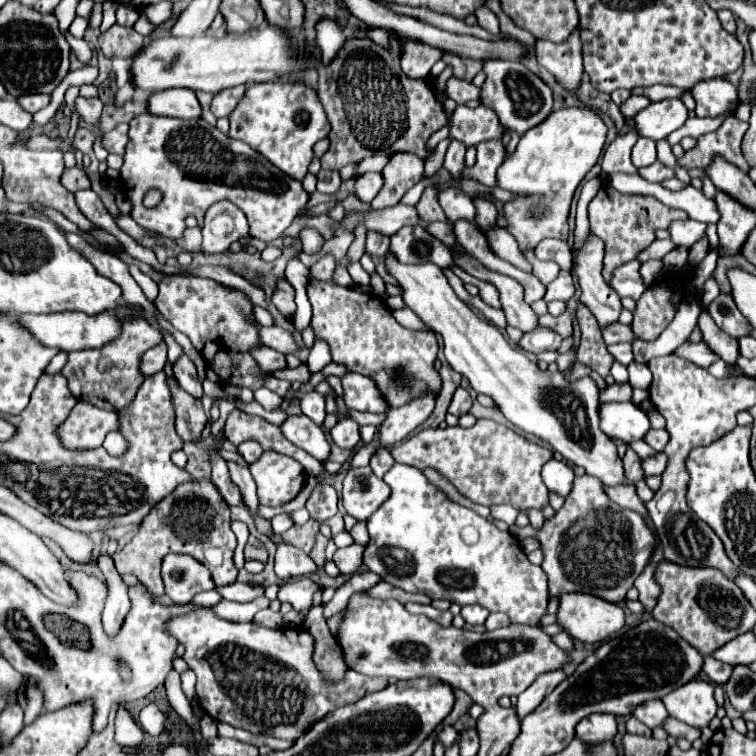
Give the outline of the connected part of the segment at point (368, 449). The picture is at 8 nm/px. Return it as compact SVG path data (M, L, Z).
M379 426L375 432L373 440L368 445L363 445L352 458L350 468L358 468L358 466L367 466L376 448L379 436Z

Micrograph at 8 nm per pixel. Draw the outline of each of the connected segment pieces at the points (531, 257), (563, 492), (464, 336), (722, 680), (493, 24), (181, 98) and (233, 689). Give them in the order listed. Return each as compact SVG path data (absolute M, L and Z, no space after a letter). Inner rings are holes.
M527 250L524 255L527 261L533 266L532 274L536 274L536 278L538 278L544 286L548 286L548 284L558 276L560 266L558 266L554 260L538 260L532 250Z
M552 458L544 464L542 478L544 478L544 484L548 486L548 490L558 492L560 496L568 496L568 492L572 490L574 472L566 462Z
M388 254L386 266L404 288L404 304L414 310L426 326L444 336L444 356L448 364L468 378L478 394L490 396L508 422L548 442L552 450L562 454L562 458L582 466L586 474L600 478L602 484L612 486L624 480L616 444L604 436L598 426L600 400L598 386L592 378L584 376L566 382L562 372L540 370L538 364L512 346L494 324L478 318L472 308L454 294L444 272L436 264L398 264L396 258Z
M706 656L706 658L704 658L704 672L706 672L706 676L708 676L712 682L720 684L720 686L728 682L732 670L734 670L734 668L732 668L730 664L718 662L718 660L714 660L712 656Z
M482 6L482 8L476 8L474 16L478 18L478 26L480 26L480 28L488 30L490 34L498 34L498 32L500 32L500 28L498 28L498 18L496 18L496 14L494 14L492 10L488 10L486 6Z
M172 88L168 92L156 92L148 98L148 114L174 116L174 118L200 118L200 104L194 92L186 88Z
M202 608L198 612L188 612L182 616L174 616L166 622L166 632L174 636L180 644L186 646L186 654L182 656L186 664L196 674L196 696L202 710L218 722L228 722L236 728L244 728L252 734L268 734L284 740L296 740L302 736L314 722L324 718L328 712L334 712L342 704L352 704L364 698L370 692L382 690L388 682L384 678L360 676L358 672L348 670L344 680L338 684L326 684L322 674L312 664L312 648L314 640L304 628L260 628L252 622L238 624L228 622L216 616L212 610Z

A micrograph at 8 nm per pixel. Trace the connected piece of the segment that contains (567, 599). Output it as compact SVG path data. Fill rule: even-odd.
M576 592L560 596L556 624L574 640L598 644L624 626L624 610L598 596Z

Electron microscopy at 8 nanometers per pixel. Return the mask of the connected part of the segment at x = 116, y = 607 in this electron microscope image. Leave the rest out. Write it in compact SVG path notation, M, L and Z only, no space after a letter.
M98 556L98 568L102 570L106 582L108 582L108 598L106 606L102 610L102 626L108 636L116 636L118 630L122 628L122 622L130 610L130 598L128 598L128 588L122 582L120 574L114 568L112 558Z

